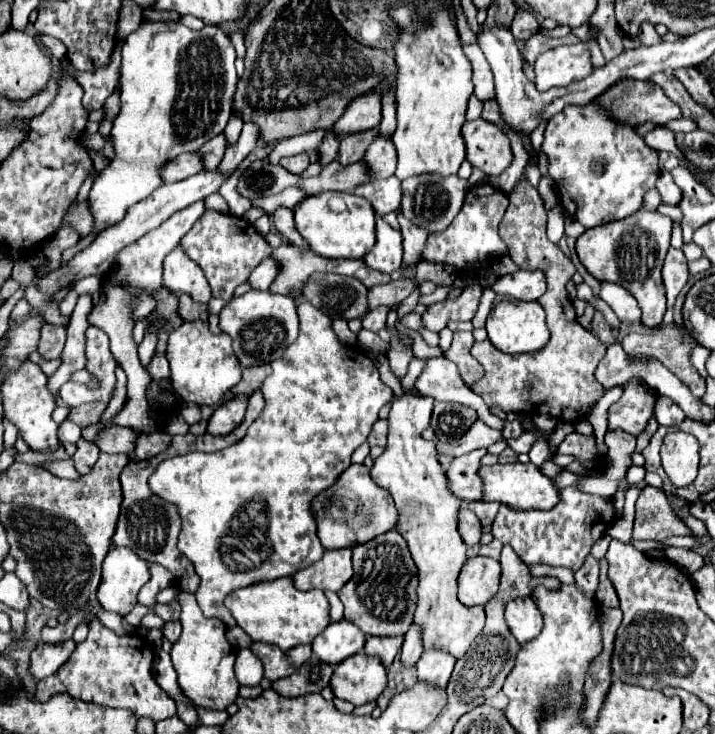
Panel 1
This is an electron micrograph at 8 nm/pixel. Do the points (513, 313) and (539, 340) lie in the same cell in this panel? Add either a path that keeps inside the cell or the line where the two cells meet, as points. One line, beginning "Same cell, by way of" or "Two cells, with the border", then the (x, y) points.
Same cell, by way of (531, 340)

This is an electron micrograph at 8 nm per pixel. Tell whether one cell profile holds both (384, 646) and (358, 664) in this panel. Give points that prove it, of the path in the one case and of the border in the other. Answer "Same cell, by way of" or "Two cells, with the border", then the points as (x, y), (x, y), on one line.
Two cells, with the border (363, 652), (365, 652), (365, 655), (378, 657), (381, 660), (383, 667), (385, 667), (385, 669), (387, 670)

